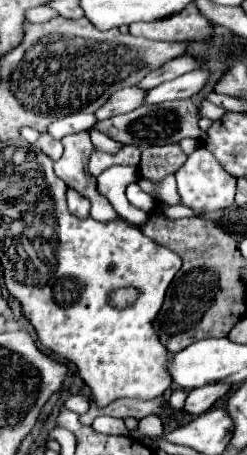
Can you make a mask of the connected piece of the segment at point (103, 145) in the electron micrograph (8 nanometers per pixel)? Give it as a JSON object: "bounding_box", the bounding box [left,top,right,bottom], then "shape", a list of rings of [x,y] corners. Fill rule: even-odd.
{"bounding_box":[93,134,125,154],"shape":[[[95,134],[95,136],[93,136],[93,146],[95,146],[95,150],[99,150],[99,152],[117,154],[125,144],[119,144],[119,142],[107,138],[105,134]]]}

